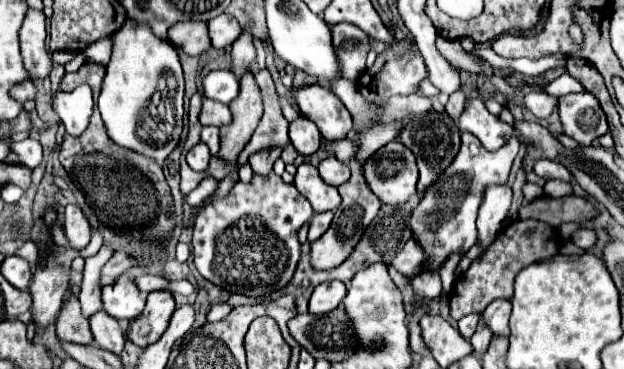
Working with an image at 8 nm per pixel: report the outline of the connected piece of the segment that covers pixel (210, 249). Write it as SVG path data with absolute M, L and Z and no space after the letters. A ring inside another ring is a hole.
M253 175L249 183L237 181L233 191L225 199L213 197L205 207L197 211L193 225L193 261L197 271L211 283L223 285L231 293L243 293L251 297L269 295L285 287L297 267L301 245L297 241L299 229L313 217L311 203L295 189L295 185L285 183L279 175Z

